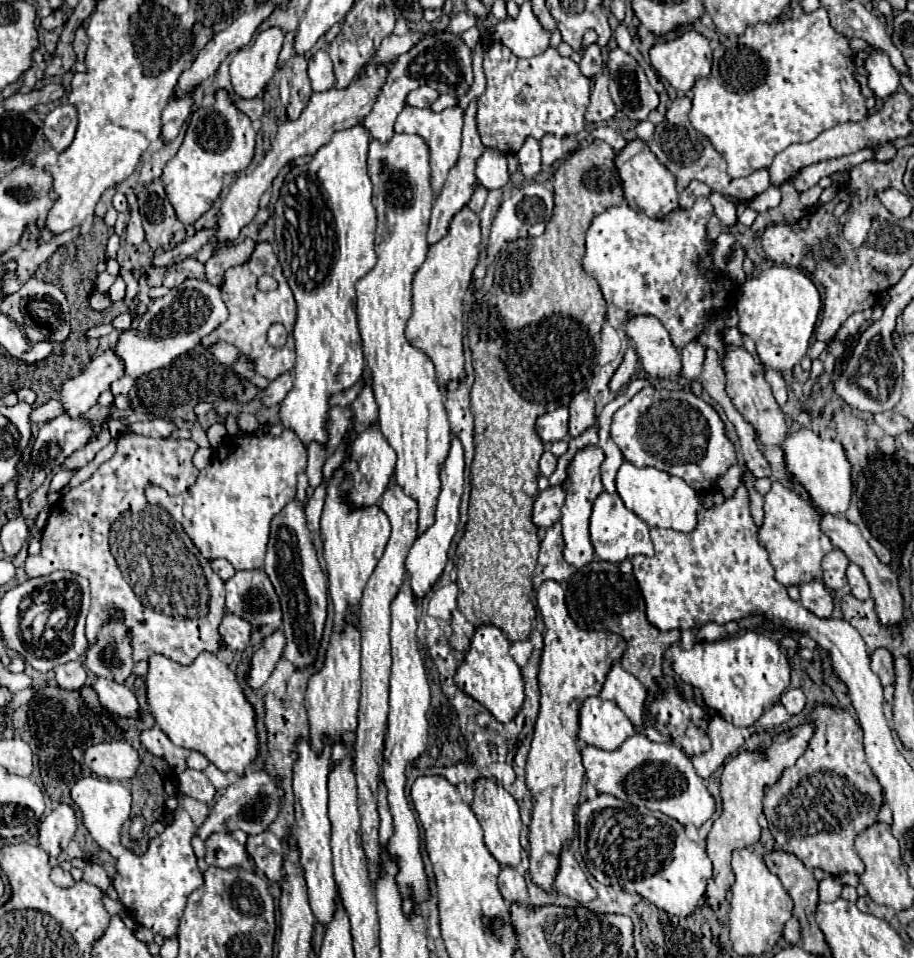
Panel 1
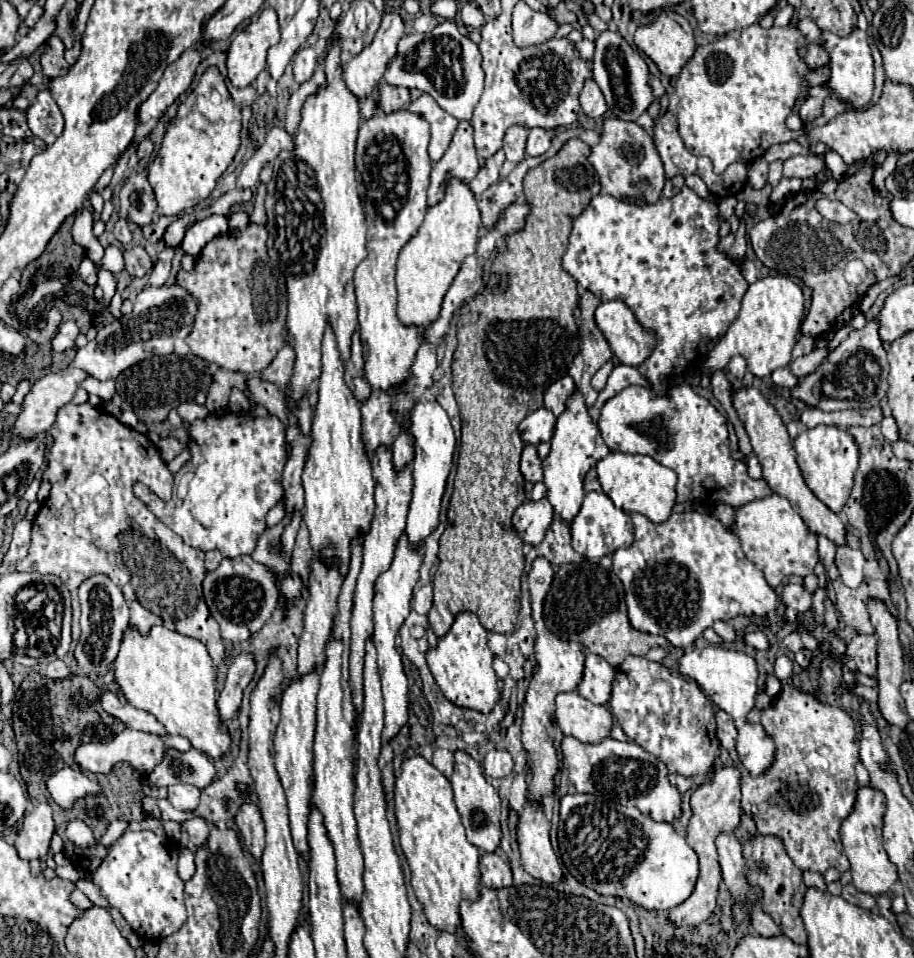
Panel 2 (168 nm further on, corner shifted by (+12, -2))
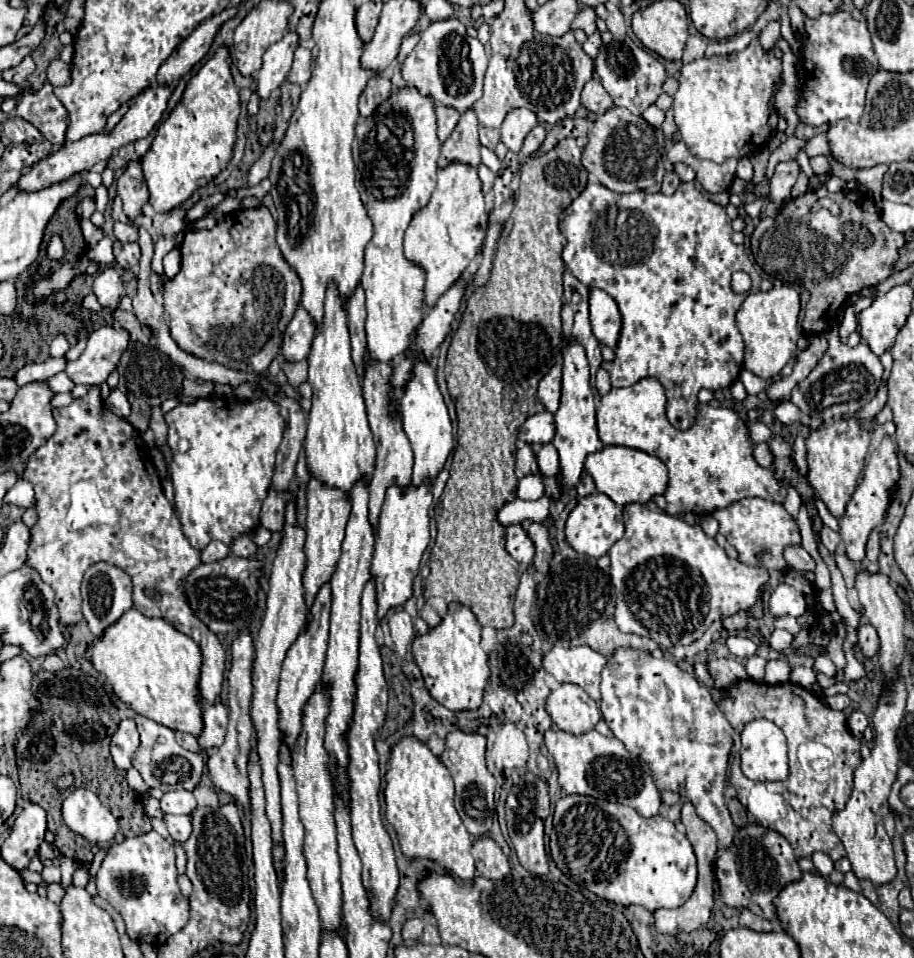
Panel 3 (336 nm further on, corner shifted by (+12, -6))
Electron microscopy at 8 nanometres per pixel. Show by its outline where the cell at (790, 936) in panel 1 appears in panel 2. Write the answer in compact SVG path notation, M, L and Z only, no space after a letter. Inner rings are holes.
M753 909L753 917L751 917L751 927L757 935L761 937L777 937L779 925L773 921L773 917L769 913L765 913L763 909Z

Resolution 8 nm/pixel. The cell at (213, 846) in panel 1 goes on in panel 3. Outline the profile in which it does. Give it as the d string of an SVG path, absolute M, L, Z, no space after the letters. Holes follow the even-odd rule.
M163 815L163 823L175 841L183 843L189 839L189 833L191 833L191 817L189 815L179 815L179 817Z

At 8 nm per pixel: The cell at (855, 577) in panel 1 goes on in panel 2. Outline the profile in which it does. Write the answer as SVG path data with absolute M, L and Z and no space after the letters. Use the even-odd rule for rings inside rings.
M851 531L847 533L847 545L845 547L837 547L837 555L835 555L835 565L839 569L839 577L841 581L849 587L849 589L857 589L863 583L863 565L865 565L865 557L859 551L859 541L857 537L851 535Z

